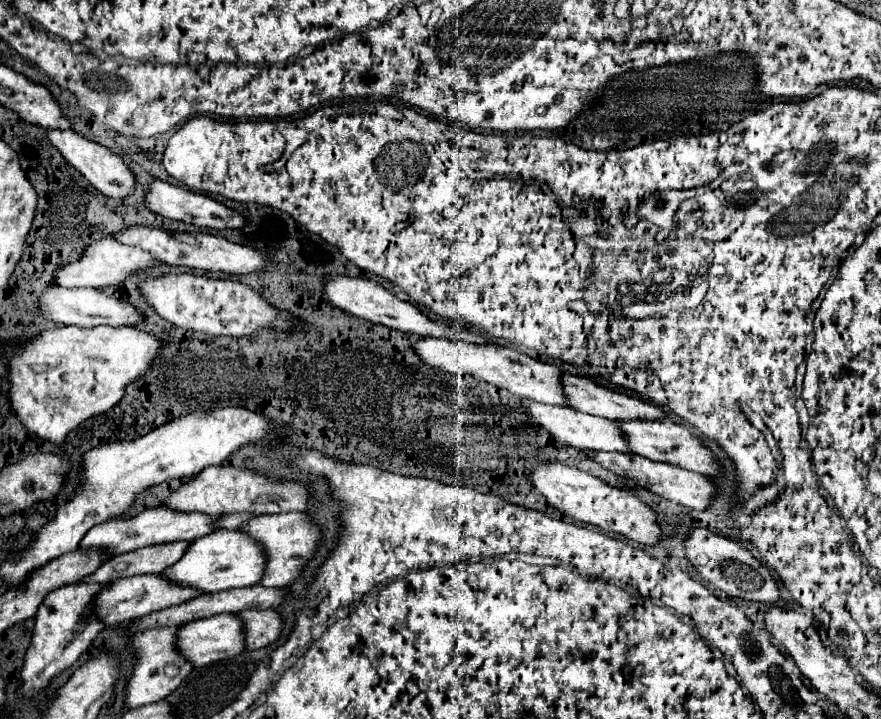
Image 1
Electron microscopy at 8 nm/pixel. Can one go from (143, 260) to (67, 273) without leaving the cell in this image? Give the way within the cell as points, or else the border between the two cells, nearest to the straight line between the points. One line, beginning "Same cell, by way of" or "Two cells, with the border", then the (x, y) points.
Same cell, by way of (105, 267)

